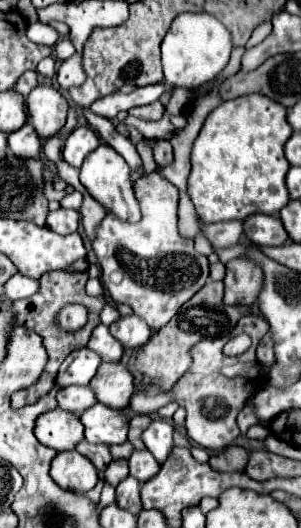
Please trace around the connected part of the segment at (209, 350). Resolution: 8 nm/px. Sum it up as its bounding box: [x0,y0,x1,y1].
[174,315,268,451]

